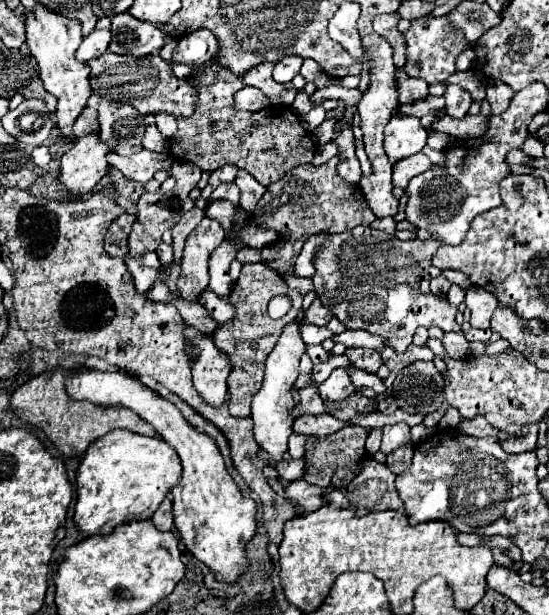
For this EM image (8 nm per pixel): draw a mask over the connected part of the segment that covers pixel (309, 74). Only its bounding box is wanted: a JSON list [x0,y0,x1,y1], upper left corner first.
[300,59,322,81]

